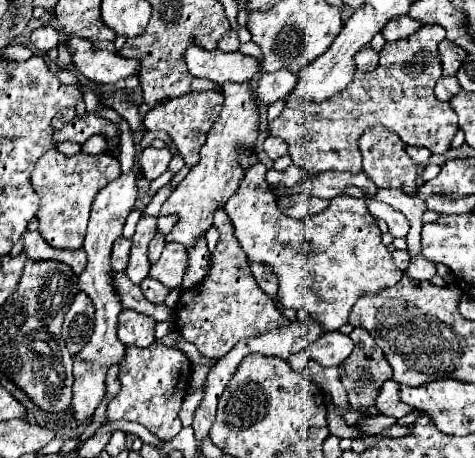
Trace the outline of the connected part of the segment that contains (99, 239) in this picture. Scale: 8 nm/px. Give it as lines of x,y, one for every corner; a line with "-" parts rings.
131,170
127,174
121,174
111,182
111,186
105,186
95,202
92,204
87,233
83,248
87,254
87,273
82,273
78,277
79,291
85,292
93,304
95,304
95,330
87,346
75,356
73,362
73,400
71,400
71,410
73,410
73,420
77,424
87,424
89,418
95,414
99,402
103,400
106,390
106,376
109,366
119,364
125,354
125,346
119,342
117,337
118,316
124,309
119,298
119,292
113,286
113,268
111,268
111,246
113,242
121,236
123,224
133,210
133,204
137,200
137,172

